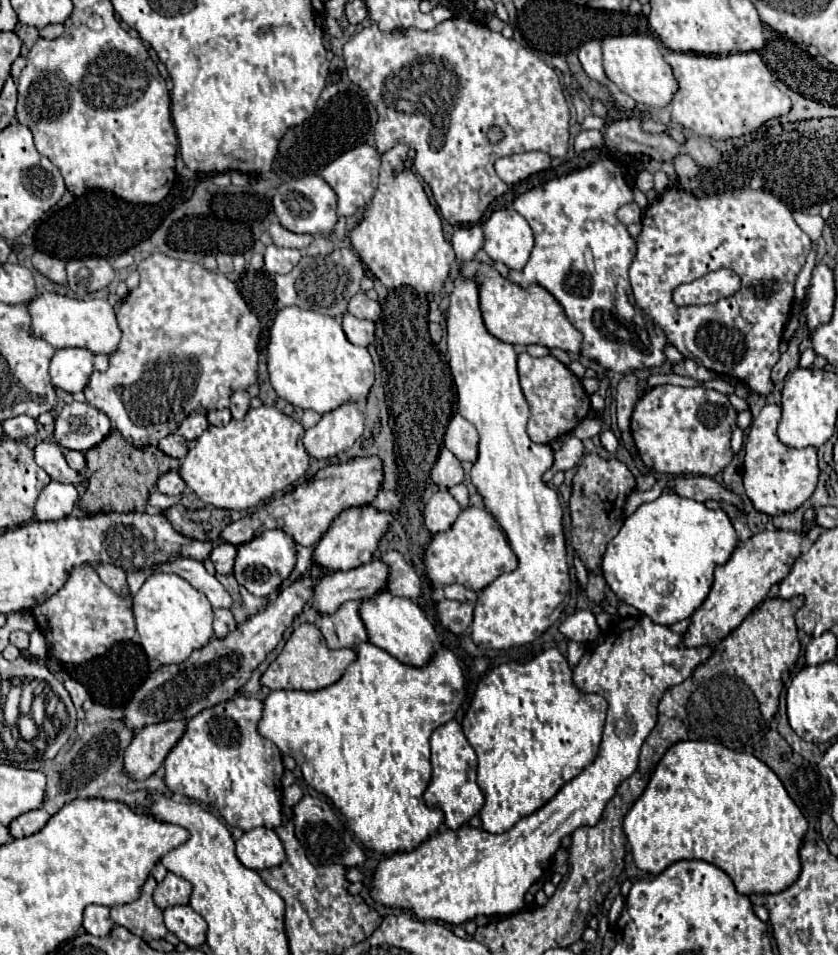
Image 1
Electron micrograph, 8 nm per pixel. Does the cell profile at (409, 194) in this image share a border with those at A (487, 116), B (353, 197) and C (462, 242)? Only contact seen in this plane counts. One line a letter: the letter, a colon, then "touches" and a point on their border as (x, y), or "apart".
A: touches (436, 209)
B: touches (377, 178)
C: touches (453, 250)

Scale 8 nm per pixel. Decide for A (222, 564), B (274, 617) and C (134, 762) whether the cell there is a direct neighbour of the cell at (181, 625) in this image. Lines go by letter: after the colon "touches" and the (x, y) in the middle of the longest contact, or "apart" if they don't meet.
A: apart
B: touches (189, 654)
C: apart

